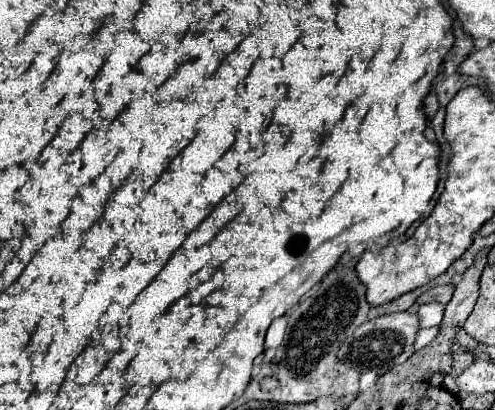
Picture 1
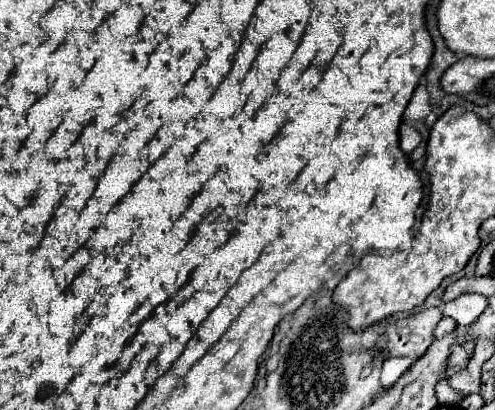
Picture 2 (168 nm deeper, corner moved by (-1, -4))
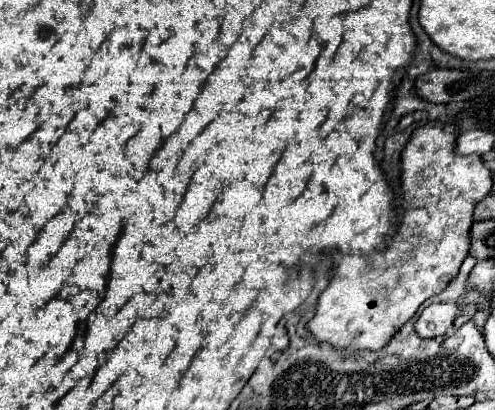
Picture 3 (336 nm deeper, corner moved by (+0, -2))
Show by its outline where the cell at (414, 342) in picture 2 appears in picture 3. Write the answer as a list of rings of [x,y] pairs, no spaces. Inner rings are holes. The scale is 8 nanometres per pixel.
[[[433,303],[423,309],[421,317],[415,323],[415,333],[419,337],[439,337],[445,335],[447,329],[453,325],[457,317],[457,305],[455,303]]]

